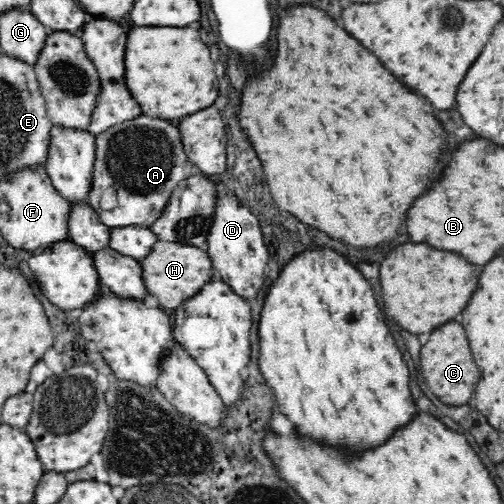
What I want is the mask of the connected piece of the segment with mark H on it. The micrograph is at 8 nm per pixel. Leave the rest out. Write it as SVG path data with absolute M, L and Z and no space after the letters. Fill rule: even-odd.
M157 240L150 246L150 252L140 261L142 268L142 284L146 292L156 296L159 306L173 310L187 297L190 297L210 280L214 273L210 257L205 251L192 245L178 244Z

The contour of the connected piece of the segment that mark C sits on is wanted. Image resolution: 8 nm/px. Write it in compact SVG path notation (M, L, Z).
M446 322L432 330L430 340L426 340L426 344L420 349L420 368L431 391L447 404L465 404L476 390L478 369L470 354L464 328L458 322Z

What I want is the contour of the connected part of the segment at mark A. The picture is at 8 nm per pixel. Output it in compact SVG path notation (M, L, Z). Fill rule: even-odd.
M138 114L94 136L95 158L88 200L107 227L124 224L149 227L161 215L177 184L199 172L188 159L178 128L168 120Z

